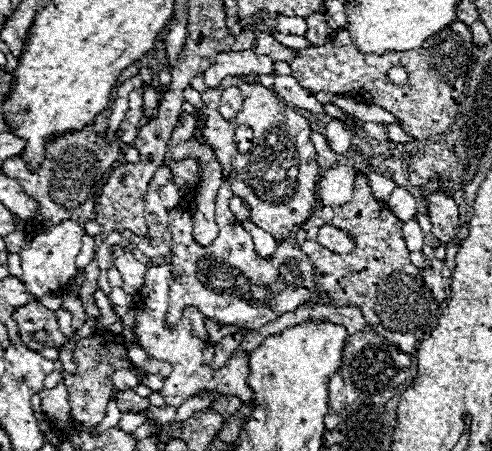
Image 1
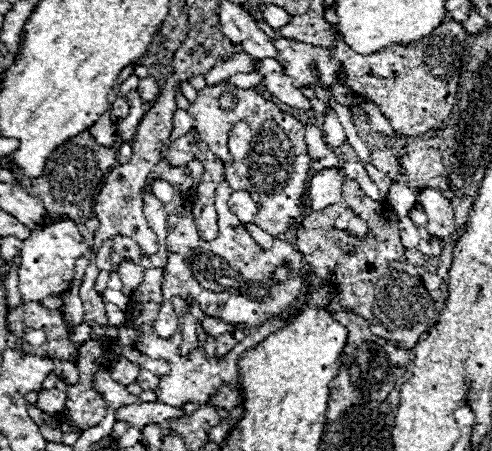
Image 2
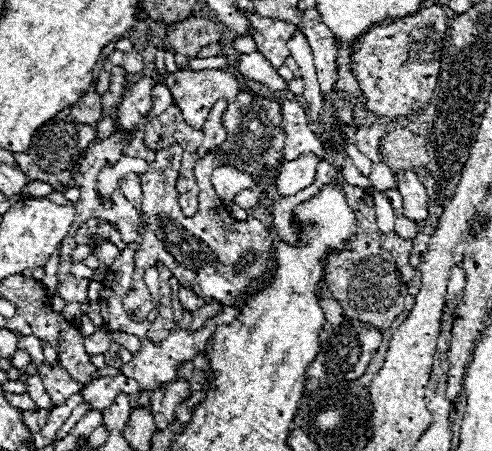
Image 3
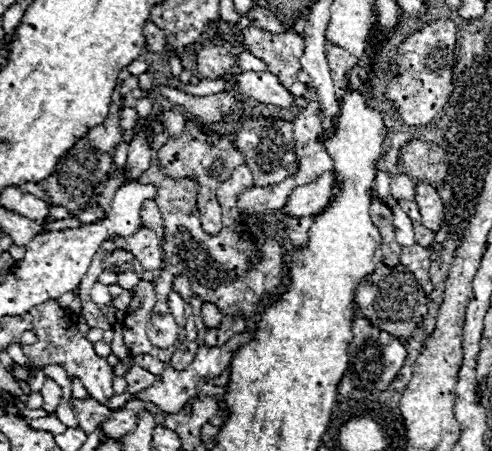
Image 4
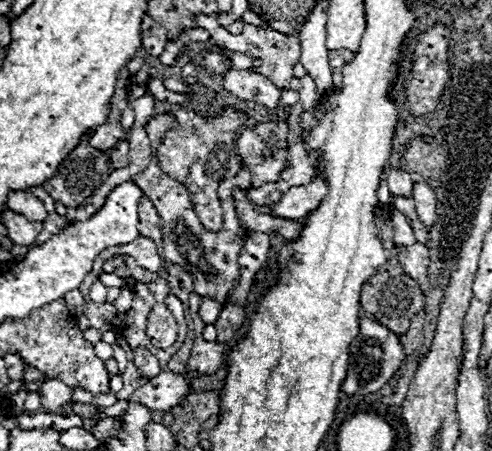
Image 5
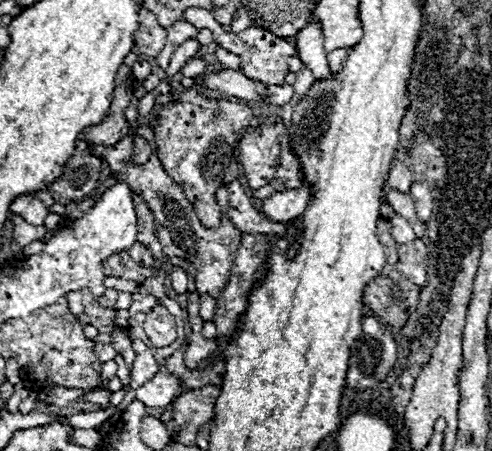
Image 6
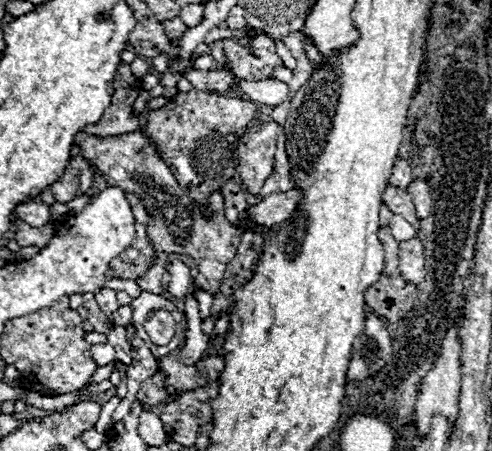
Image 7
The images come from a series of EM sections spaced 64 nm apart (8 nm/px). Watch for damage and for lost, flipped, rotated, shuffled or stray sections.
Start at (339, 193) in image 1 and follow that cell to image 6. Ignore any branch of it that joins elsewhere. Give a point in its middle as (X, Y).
(291, 204)

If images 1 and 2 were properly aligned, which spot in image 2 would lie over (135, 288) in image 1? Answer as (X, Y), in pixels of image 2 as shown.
(133, 288)

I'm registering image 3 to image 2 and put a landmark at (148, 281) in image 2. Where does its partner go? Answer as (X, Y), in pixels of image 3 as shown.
(125, 257)

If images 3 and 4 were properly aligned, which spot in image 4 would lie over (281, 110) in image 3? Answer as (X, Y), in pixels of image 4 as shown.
(299, 129)

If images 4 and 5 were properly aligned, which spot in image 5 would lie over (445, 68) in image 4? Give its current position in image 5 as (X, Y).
(445, 68)

